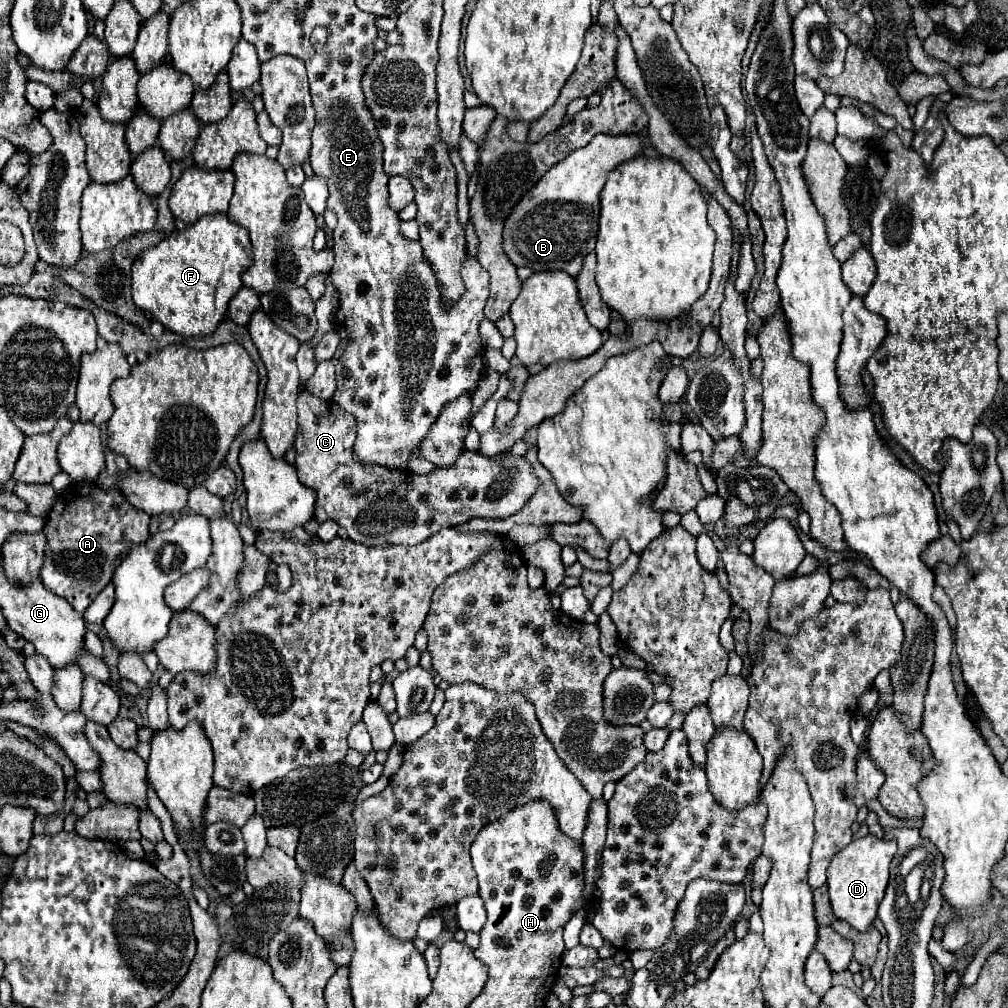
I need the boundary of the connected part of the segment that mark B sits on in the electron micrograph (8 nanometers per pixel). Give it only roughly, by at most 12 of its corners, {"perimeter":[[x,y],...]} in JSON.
{"perimeter":[[596,134],[510,210],[514,266],[578,276],[608,172],[636,136]]}

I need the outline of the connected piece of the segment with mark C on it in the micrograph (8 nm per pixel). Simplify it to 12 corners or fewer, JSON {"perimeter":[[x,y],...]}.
{"perimeter":[[302,392],[296,468],[314,518],[360,544],[420,544],[506,518],[524,456],[464,450],[418,476],[358,464],[356,420]]}

